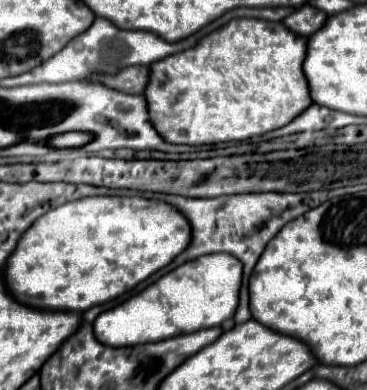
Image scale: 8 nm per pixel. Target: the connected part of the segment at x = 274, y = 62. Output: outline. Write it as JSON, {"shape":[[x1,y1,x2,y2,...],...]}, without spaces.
{"shape":[[233,18,219,30,203,36,197,46,171,54,149,68,149,86,145,88,147,108,153,128,169,144,219,144,247,140,285,126,313,104,301,70,305,58,305,36,293,34,281,22,257,18]]}

